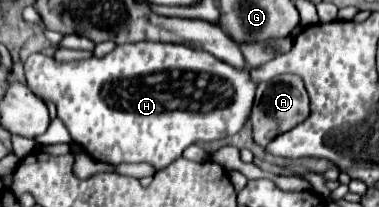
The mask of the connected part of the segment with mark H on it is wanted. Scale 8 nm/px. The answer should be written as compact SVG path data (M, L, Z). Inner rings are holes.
M136 42L136 44L120 44L116 46L110 54L96 58L90 56L88 60L78 60L78 62L58 62L52 56L46 54L32 54L26 60L26 80L28 80L28 88L40 96L40 98L48 98L56 104L58 108L58 118L64 122L64 126L68 128L72 140L76 144L80 144L92 158L100 160L100 162L110 162L110 164L134 164L134 162L148 162L152 164L156 170L166 168L172 160L176 160L190 144L198 144L198 142L210 142L210 140L218 140L224 136L232 136L236 134L244 122L250 116L250 108L252 108L252 100L254 100L254 92L256 92L256 84L250 80L248 70L238 70L234 66L228 66L226 62L214 58L208 52L200 52L200 50L192 50L188 46L182 44L164 44L164 42Z

